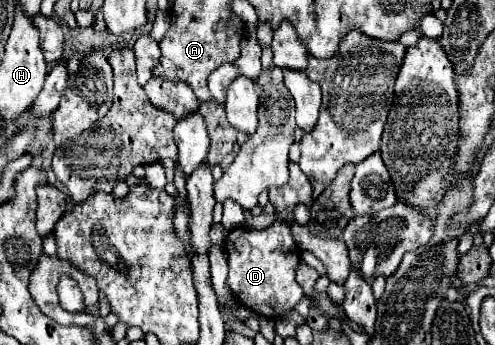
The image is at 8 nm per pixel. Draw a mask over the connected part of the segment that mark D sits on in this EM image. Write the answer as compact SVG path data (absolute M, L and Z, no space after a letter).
M290 163L290 179L280 189L278 199L274 199L276 221L264 231L249 231L241 227L230 231L226 237L226 255L230 269L228 289L244 307L264 317L282 317L282 313L292 311L296 303L304 297L302 287L294 279L300 257L290 233L290 221L294 219L294 207L298 203L312 203L312 183L300 171L298 163Z

